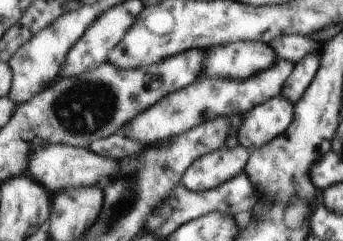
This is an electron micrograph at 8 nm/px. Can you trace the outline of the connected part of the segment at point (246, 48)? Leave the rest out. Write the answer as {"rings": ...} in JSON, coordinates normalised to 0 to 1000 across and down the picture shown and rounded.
{"rings":[[[688,170],[598,203],[595,311],[609,324],[714,332],[790,282],[808,257],[781,183]]]}

